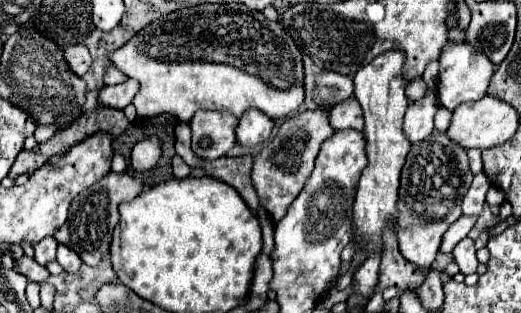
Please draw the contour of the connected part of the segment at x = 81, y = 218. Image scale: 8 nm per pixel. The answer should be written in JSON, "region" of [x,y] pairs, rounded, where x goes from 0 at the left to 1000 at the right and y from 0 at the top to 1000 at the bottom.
{"region":[[[211,550],[203,556],[192,581],[184,581],[180,594],[173,594],[169,607],[154,613],[138,652],[134,652],[134,684],[127,703],[127,722],[119,722],[119,735],[111,735],[111,748],[104,754],[115,780],[131,786],[134,799],[142,799],[161,843],[169,850],[184,850],[196,831],[196,812],[211,792],[215,773],[215,748],[219,728],[230,703],[226,684],[226,658],[234,645],[250,645],[257,639],[265,620],[273,613],[273,581],[261,575],[257,562],[250,562],[246,550],[223,556]]]}

